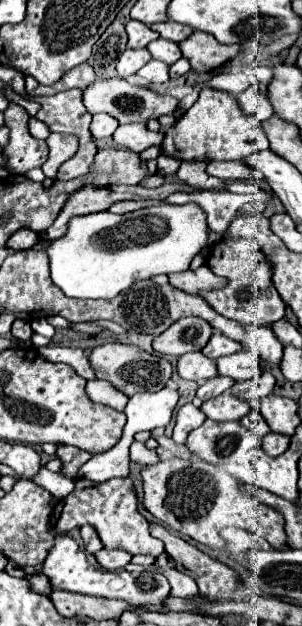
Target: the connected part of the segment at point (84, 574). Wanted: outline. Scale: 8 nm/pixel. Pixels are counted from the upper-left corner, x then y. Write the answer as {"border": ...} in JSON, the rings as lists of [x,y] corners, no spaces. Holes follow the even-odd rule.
{"border":[[[55,536],[53,548],[49,550],[49,556],[45,558],[43,564],[43,574],[51,580],[53,588],[69,590],[69,592],[79,592],[79,594],[91,594],[91,596],[101,596],[101,598],[117,598],[133,604],[133,608],[145,608],[145,604],[165,604],[167,596],[171,594],[169,582],[161,580],[155,572],[107,572],[107,570],[97,570],[87,562],[87,556],[75,540],[69,536]],[[147,576],[153,578],[153,582],[147,582]]]}

